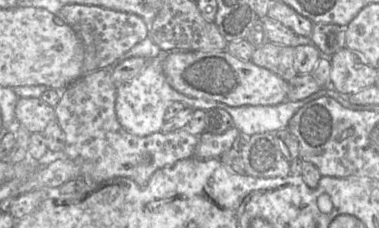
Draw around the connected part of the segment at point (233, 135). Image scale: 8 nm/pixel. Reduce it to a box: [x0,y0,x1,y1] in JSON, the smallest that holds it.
[192,126,241,160]

